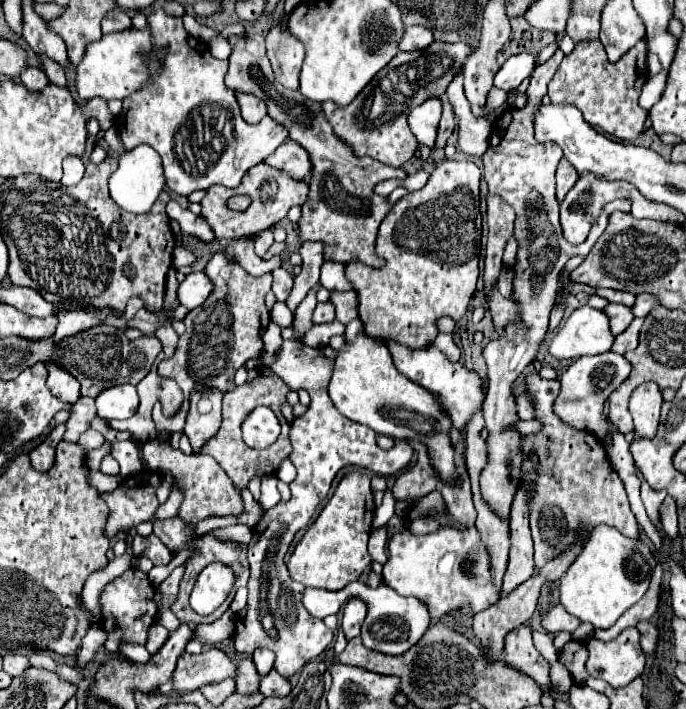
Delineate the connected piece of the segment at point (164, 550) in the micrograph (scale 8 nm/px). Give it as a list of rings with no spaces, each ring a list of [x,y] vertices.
[[[135,536],[131,542],[131,550],[135,556],[147,556],[153,564],[169,564],[173,558],[173,552],[155,536]]]

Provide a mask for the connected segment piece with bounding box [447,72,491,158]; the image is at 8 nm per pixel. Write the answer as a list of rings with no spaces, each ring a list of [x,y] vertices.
[[[461,72],[453,78],[453,82],[447,88],[447,98],[455,110],[457,120],[457,134],[459,134],[459,148],[469,156],[485,156],[485,150],[489,148],[489,136],[491,136],[491,122],[485,118],[473,116],[469,108],[469,100],[463,92],[463,80]]]

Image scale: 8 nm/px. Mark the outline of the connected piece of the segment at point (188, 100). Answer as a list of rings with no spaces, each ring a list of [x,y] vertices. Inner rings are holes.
[[[157,10],[147,16],[147,22],[153,30],[155,46],[157,44],[167,46],[167,58],[165,58],[165,64],[159,66],[159,72],[153,72],[153,80],[145,88],[141,88],[139,92],[123,100],[123,110],[115,118],[113,126],[121,134],[123,144],[127,148],[149,144],[161,154],[163,168],[165,168],[165,182],[169,190],[181,196],[189,196],[199,188],[209,188],[215,184],[235,188],[249,168],[265,162],[265,158],[273,154],[273,150],[277,150],[279,144],[287,140],[287,134],[289,134],[287,128],[269,116],[265,116],[261,124],[247,124],[241,118],[241,108],[237,104],[235,92],[225,88],[225,82],[223,82],[229,62],[213,58],[211,52],[207,50],[207,44],[187,34],[181,18],[173,18],[173,16],[167,16],[163,10]]]

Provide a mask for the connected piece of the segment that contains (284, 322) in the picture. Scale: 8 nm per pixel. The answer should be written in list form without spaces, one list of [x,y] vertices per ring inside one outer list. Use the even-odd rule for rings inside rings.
[[[277,302],[275,306],[273,306],[273,310],[271,310],[271,320],[273,322],[277,322],[279,326],[291,326],[293,324],[293,312],[289,312],[289,308],[287,308],[287,304],[283,304],[283,302]]]

